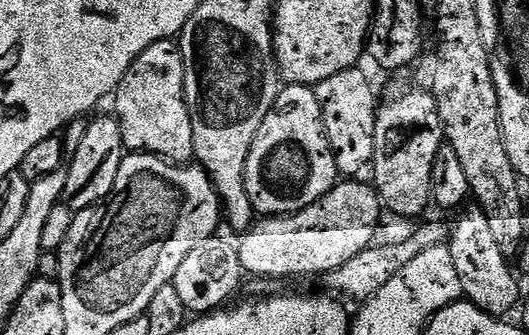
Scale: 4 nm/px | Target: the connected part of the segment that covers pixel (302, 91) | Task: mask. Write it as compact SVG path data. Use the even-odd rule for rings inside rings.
M289 85L287 88L281 89L280 94L276 98L275 104L272 105L272 111L266 116L266 120L262 120L262 128L258 128L258 132L254 136L254 144L248 153L246 160L246 192L250 196L250 204L253 211L260 216L284 216L284 208L298 208L302 211L302 204L306 204L308 200L314 200L314 196L322 198L322 192L330 193L333 186L338 181L338 171L336 169L336 156L324 156L324 152L320 154L320 150L316 150L318 154L314 156L314 178L310 182L308 194L302 200L294 200L294 202L282 202L278 198L274 198L262 184L260 180L260 160L268 154L268 150L284 140L290 138L298 138L298 122L317 122L314 116L320 111L320 101L316 95L315 89L310 86Z

